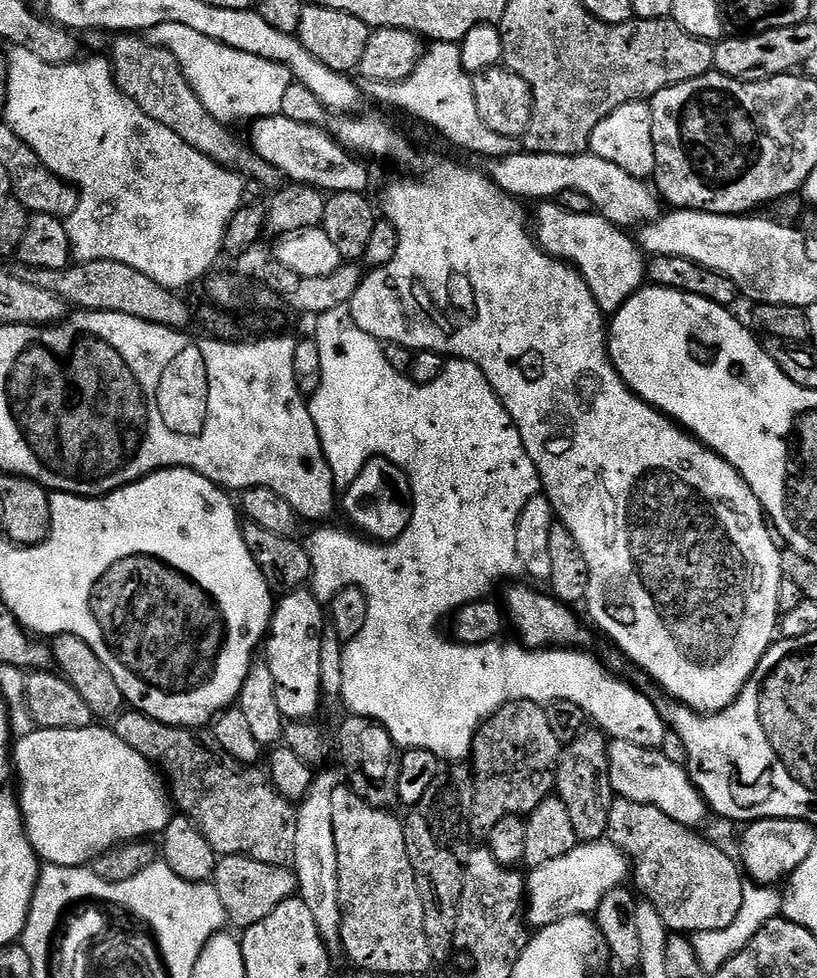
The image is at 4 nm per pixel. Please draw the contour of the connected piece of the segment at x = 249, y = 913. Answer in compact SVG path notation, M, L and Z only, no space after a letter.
M249 856L219 857L211 883L218 890L218 898L222 898L222 910L226 910L228 924L237 930L254 926L262 922L262 918L270 918L282 902L293 899L298 892L296 874L291 867L270 866Z

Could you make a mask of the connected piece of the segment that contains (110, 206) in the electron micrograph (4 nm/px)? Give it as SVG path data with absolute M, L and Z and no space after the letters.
M9 47L6 55L8 58L8 101L2 116L3 119L8 119L5 120L7 127L12 128L14 134L18 134L18 138L22 138L22 142L26 142L26 146L34 150L34 154L38 154L40 161L50 168L59 180L71 184L80 198L74 214L66 217L73 257L80 262L85 260L122 262L122 266L134 266L134 270L146 274L146 278L154 278L154 282L173 290L184 290L180 288L190 287L195 280L202 279L203 281L213 271L211 268L215 266L216 259L222 256L226 226L230 226L230 218L234 218L234 214L242 206L245 181L241 173L233 172L230 168L214 163L210 158L206 158L206 154L194 150L194 146L186 146L186 142L182 142L182 138L178 138L174 130L166 130L162 122L154 122L149 116L142 114L140 107L130 98L126 98L126 94L122 94L122 90L116 87L116 82L112 79L112 69L105 57L104 60L100 56L92 56L89 60L77 58L71 64L48 65L46 62L36 60L30 51L16 47Z

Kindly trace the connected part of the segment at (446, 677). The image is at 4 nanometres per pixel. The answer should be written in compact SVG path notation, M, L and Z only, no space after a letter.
M351 307L339 308L338 310L326 310L326 314L315 317L314 324L316 324L316 333L314 333L314 339L318 346L318 354L322 358L322 382L318 386L318 390L310 398L308 409L310 414L314 418L314 426L318 430L318 438L322 442L322 450L324 451L324 457L326 462L330 466L332 471L332 477L336 483L337 489L343 490L348 488L354 482L354 478L358 478L358 474L364 467L367 466L369 460L373 458L379 458L381 460L389 460L394 462L394 466L398 466L406 474L406 478L410 482L410 490L412 491L412 517L410 522L406 526L406 530L399 536L397 540L391 542L365 542L363 539L355 540L348 532L331 532L330 529L324 528L321 532L313 534L309 540L306 540L306 547L308 549L308 557L310 558L310 570L312 575L310 577L310 591L313 592L318 598L331 598L336 596L344 588L360 588L362 594L366 598L366 626L362 626L362 630L354 637L354 639L347 641L344 644L344 657L342 658L342 690L340 691L339 699L344 700L344 704L348 707L347 711L354 716L365 716L371 720L377 720L384 729L390 734L390 738L395 742L397 749L407 750L409 748L417 748L418 750L430 750L430 754L440 757L441 761L444 762L464 762L471 757L472 744L476 741L476 733L480 731L482 725L491 720L495 716L496 711L500 709L504 704L509 704L512 700L532 700L536 704L543 704L545 706L553 704L555 700L565 700L566 702L574 702L574 706L582 706L582 710L588 716L589 721L597 729L603 730L612 740L621 740L622 742L634 742L634 746L642 746L643 748L654 748L660 750L664 744L664 739L667 738L670 733L670 729L667 724L664 723L664 719L658 714L656 709L655 699L650 695L643 696L638 689L632 684L627 684L624 680L619 680L616 676L611 676L598 661L592 656L583 656L583 651L577 650L572 646L557 646L555 648L525 648L523 644L519 642L513 642L513 644L500 644L501 642L493 642L491 644L461 644L459 642L453 642L447 640L446 637L440 633L440 623L444 619L451 617L453 613L464 607L466 604L472 604L475 600L485 599L489 595L488 591L495 586L499 580L508 580L511 576L521 575L522 569L520 566L520 559L518 558L518 550L514 546L514 534L516 533L516 527L518 526L518 518L522 514L522 506L526 506L526 502L530 502L530 498L534 498L540 491L540 475L538 470L534 466L534 462L530 462L530 454L526 454L526 446L522 446L522 434L518 434L518 430L514 426L514 422L510 418L510 414L506 414L506 406L502 406L502 402L494 394L494 390L490 386L490 382L486 382L486 374L482 374L482 370L478 370L478 366L474 366L470 362L465 360L453 360L449 359L445 363L442 374L438 378L434 378L434 382L429 384L415 384L405 373L394 370L394 366L390 366L390 362L386 362L386 354L384 353L384 344L379 340L375 340L370 334L366 334L366 330L362 330L352 321L352 310Z

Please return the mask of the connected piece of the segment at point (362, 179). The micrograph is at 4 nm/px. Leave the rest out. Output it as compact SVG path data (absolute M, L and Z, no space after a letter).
M261 116L251 121L250 143L254 151L275 168L281 177L293 184L308 184L325 194L334 192L362 192L368 189L368 168L363 159L357 158L336 141L327 127L306 122L294 122L285 116Z

